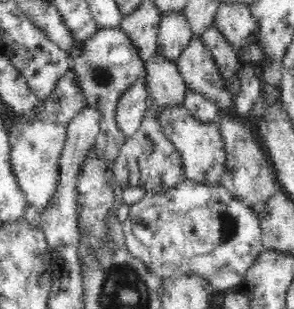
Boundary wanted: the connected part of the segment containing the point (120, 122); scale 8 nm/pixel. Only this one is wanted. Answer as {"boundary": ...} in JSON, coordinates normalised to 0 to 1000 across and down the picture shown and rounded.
{"boundary":[[[483,239],[401,320],[391,375],[395,395],[408,427],[429,447],[442,447],[476,414],[507,337],[507,291],[493,243]]]}

